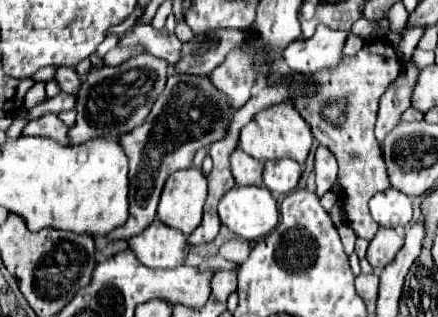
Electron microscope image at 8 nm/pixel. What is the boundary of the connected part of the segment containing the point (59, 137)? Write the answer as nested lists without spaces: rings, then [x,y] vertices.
[[[52,113],[48,115],[42,115],[40,119],[32,119],[22,135],[34,135],[34,137],[48,137],[48,139],[54,139],[62,145],[68,145],[68,127]]]

